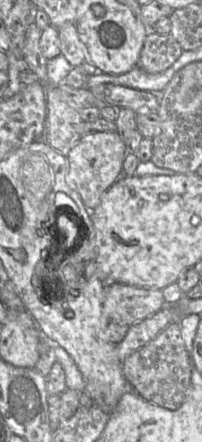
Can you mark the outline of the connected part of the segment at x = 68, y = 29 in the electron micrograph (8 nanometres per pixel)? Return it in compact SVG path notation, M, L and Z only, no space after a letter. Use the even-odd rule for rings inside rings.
M66 22L58 28L61 54L65 56L72 67L83 67L86 73L94 75L97 67L79 39L75 23Z

